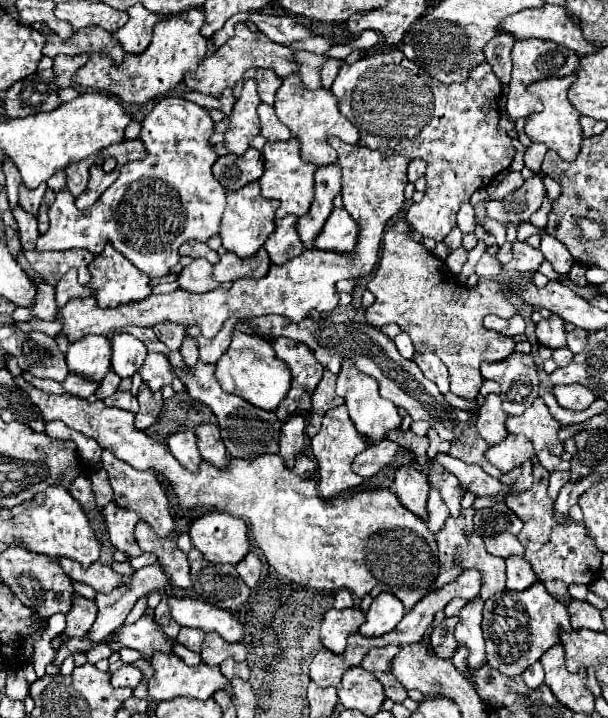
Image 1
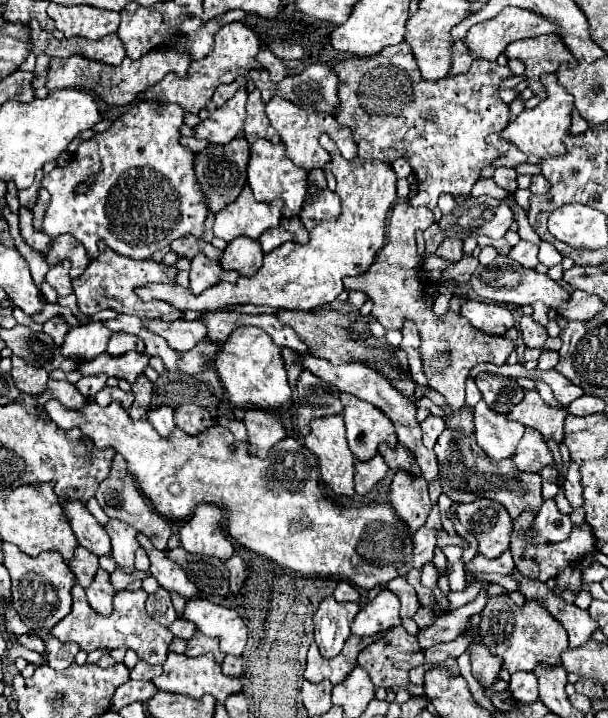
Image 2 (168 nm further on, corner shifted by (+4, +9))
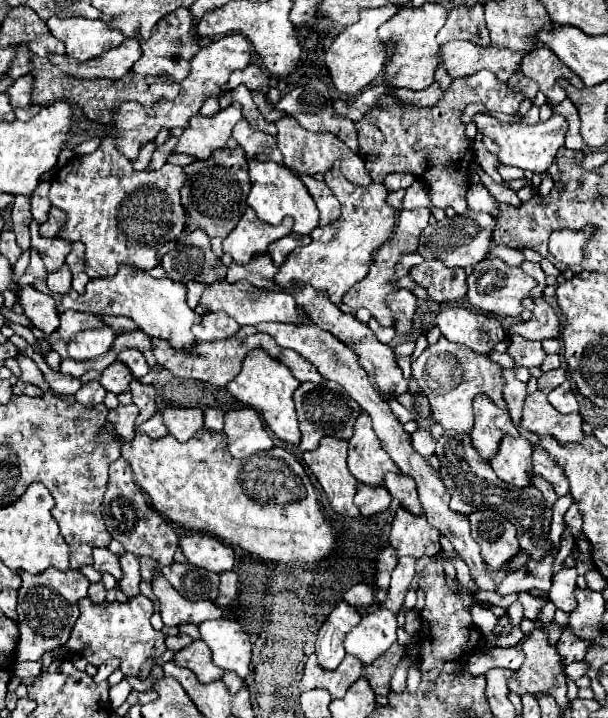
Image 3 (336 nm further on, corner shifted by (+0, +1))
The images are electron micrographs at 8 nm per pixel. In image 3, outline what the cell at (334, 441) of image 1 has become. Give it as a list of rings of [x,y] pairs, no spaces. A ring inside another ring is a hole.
[[[323,437],[317,449],[303,453],[303,461],[321,483],[333,511],[347,517],[357,517],[359,509],[353,503],[357,481],[347,469],[347,441]]]

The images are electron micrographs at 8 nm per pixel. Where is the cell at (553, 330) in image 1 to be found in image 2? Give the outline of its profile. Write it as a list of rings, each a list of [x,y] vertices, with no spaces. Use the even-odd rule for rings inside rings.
[[[523,315],[519,319],[519,333],[521,333],[521,339],[523,339],[525,347],[531,347],[531,349],[541,349],[543,343],[547,341],[547,337],[549,337],[545,327],[537,325],[533,321],[533,317],[529,317],[529,315]]]

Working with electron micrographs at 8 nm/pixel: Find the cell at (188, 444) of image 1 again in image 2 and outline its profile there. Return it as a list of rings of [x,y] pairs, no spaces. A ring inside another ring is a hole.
[[[159,405],[155,409],[151,409],[147,413],[147,421],[165,437],[171,435],[171,431],[175,429],[175,423],[173,423],[173,409],[167,407],[167,405]]]

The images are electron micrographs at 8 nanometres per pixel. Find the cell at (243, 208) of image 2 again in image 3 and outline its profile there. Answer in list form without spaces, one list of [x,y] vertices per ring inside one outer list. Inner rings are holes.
[[[249,207],[239,219],[237,227],[223,239],[223,251],[229,253],[237,263],[247,263],[253,255],[267,253],[267,245],[291,233],[291,217],[285,217],[277,227],[261,221]]]

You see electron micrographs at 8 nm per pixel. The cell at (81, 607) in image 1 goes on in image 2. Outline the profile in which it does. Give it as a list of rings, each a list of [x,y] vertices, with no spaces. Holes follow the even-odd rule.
[[[81,585],[73,587],[73,609],[71,613],[61,619],[49,633],[55,635],[59,641],[77,643],[85,653],[91,653],[95,649],[115,649],[115,647],[127,647],[137,653],[137,657],[149,665],[163,665],[169,643],[173,635],[167,627],[159,625],[155,619],[151,619],[145,611],[145,599],[147,593],[143,589],[137,591],[117,591],[113,597],[113,613],[111,615],[99,615],[91,605],[87,603],[85,589]]]

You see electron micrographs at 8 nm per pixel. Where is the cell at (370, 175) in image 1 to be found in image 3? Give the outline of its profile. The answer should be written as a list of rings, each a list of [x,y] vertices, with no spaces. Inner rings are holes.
[[[339,163],[325,173],[325,183],[339,199],[343,213],[335,223],[311,231],[311,243],[297,247],[285,259],[275,275],[275,285],[287,293],[293,293],[299,285],[311,285],[317,291],[323,291],[333,305],[341,305],[349,287],[359,283],[369,273],[377,249],[389,241],[395,227],[395,209],[387,203],[389,191],[385,185],[353,185],[339,171]]]

